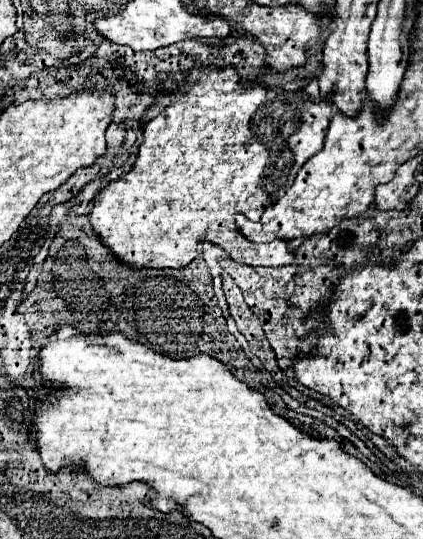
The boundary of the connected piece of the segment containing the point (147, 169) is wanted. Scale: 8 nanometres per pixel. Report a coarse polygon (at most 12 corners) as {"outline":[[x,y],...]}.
{"outline":[[228,67],[142,131],[90,223],[130,267],[194,243],[252,265],[258,221],[336,105]]}

